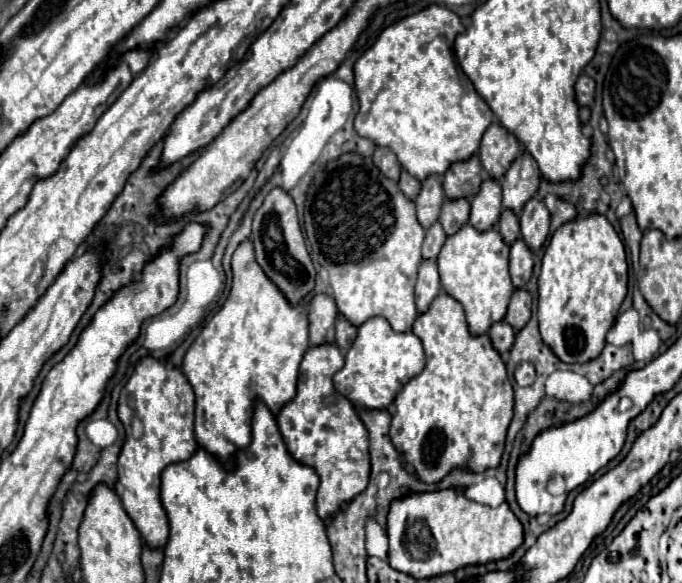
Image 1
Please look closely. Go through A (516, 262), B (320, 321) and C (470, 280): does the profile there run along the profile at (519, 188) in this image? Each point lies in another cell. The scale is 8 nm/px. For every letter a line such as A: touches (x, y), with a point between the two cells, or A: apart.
A: apart
B: apart
C: apart

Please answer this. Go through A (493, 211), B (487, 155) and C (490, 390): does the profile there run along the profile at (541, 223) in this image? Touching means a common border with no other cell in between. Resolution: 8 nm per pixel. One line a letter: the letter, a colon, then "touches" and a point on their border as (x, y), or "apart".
A: apart
B: apart
C: apart

